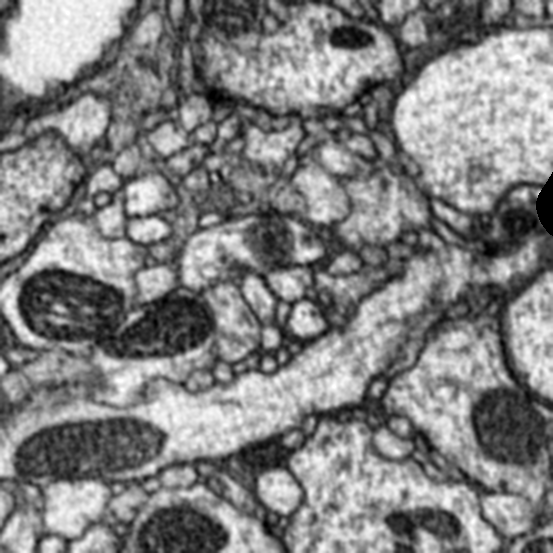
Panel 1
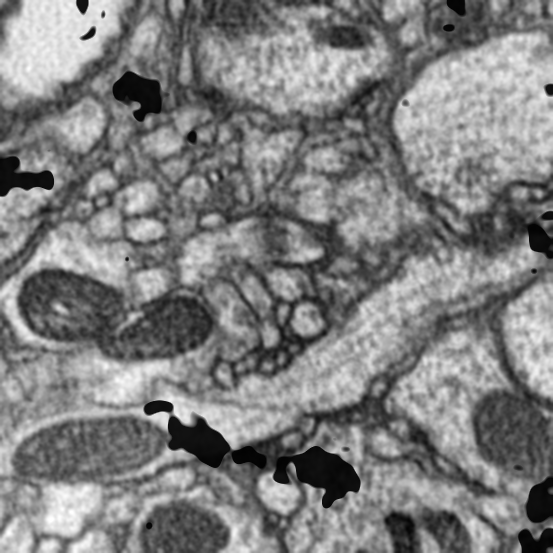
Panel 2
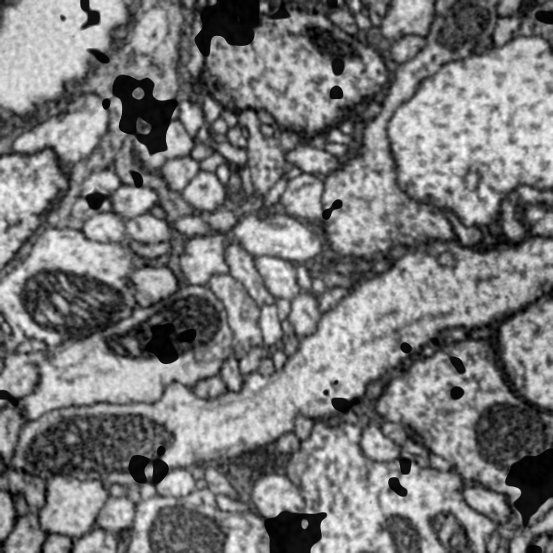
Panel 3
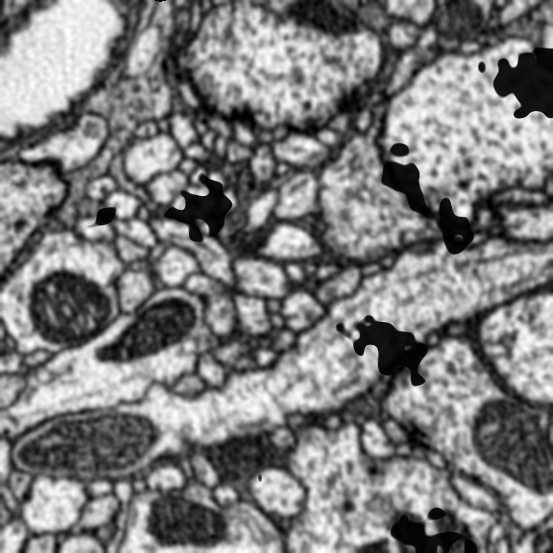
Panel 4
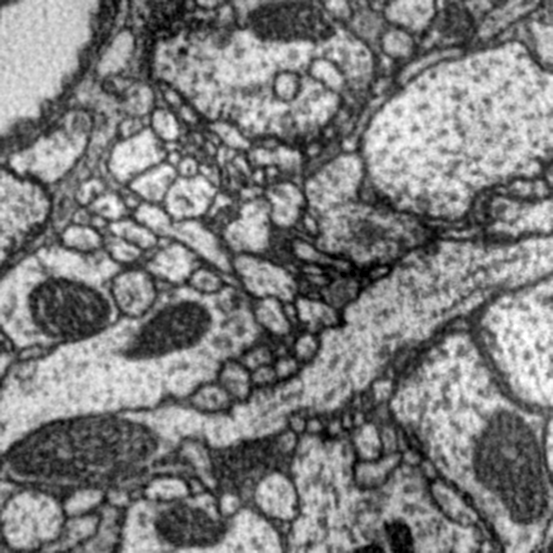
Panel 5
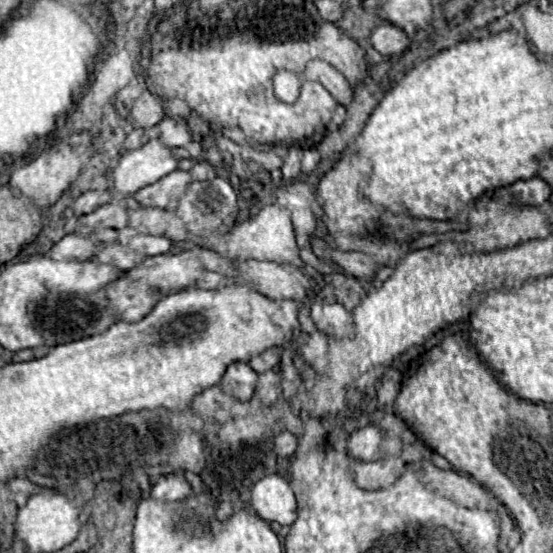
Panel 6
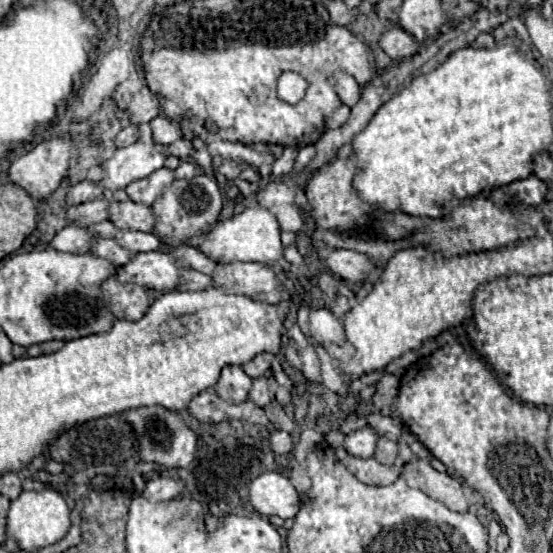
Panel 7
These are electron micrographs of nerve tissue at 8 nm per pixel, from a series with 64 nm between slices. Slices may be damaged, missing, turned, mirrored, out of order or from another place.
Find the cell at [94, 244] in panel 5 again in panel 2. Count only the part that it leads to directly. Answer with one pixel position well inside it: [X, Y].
[107, 224]

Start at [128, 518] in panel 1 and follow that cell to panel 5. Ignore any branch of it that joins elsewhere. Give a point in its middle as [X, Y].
[78, 529]

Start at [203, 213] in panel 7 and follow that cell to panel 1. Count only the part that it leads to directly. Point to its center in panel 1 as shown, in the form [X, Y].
[198, 181]

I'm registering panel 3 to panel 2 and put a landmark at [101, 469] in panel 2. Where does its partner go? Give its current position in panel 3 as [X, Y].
[109, 467]

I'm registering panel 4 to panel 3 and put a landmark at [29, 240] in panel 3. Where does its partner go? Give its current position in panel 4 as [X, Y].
[37, 234]

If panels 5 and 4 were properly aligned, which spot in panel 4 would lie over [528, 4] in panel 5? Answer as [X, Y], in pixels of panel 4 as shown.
[529, 4]

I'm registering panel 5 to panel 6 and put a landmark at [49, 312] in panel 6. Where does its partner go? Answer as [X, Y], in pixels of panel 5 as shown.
[59, 307]

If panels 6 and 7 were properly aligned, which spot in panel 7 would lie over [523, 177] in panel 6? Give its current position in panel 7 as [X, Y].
[520, 177]

